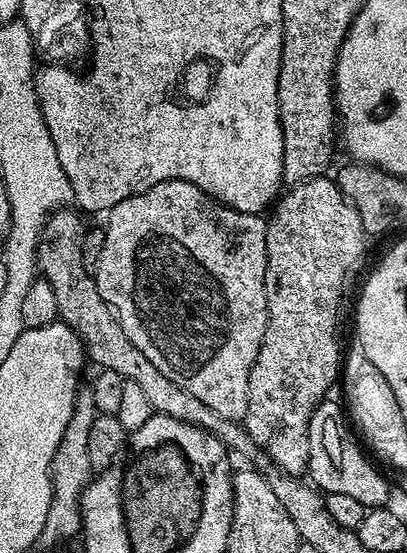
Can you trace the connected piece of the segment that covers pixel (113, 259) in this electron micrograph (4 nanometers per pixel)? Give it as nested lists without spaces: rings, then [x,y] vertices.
[[[171,178],[165,182],[154,184],[141,194],[130,196],[122,200],[113,210],[107,211],[106,240],[102,244],[102,257],[98,259],[98,268],[95,272],[96,287],[102,300],[115,314],[122,332],[130,336],[130,344],[162,372],[162,376],[170,376],[178,388],[182,388],[190,396],[198,396],[206,408],[218,412],[218,416],[233,420],[243,420],[248,407],[248,393],[250,392],[250,368],[254,368],[254,360],[258,360],[258,348],[262,348],[262,340],[266,336],[268,323],[268,301],[266,300],[266,272],[268,271],[268,257],[266,256],[266,232],[268,231],[265,219],[258,214],[247,214],[231,210],[222,205],[206,192],[202,192],[194,184],[186,180]]]

